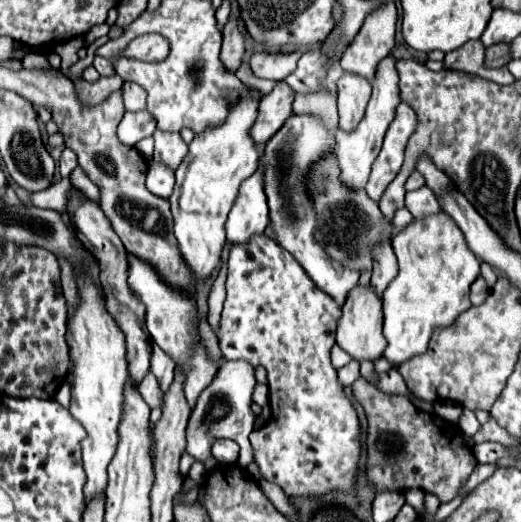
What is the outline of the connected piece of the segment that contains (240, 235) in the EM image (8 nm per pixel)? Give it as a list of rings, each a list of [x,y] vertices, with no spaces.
[[[254,172],[240,186],[240,196],[230,210],[226,232],[230,244],[248,244],[252,236],[264,234],[268,226],[268,204],[264,196],[262,172]]]

